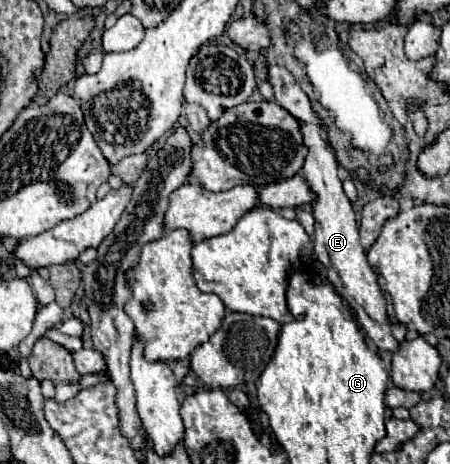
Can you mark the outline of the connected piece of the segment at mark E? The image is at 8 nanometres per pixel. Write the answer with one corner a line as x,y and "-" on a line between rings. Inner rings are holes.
268,65
268,81
274,87
276,103
286,109
292,117
298,119
300,129
302,129
302,139
304,147
308,149
304,167
300,175
306,179
310,185
312,193
316,199
312,201
312,213
316,219
316,233
314,233
314,255
324,267
326,279
336,287
336,291
348,301
348,305
356,311
358,321
366,333
366,337
378,347
386,351
396,351
398,341
392,337
388,313
386,313
386,301
384,295
378,287
378,277
374,269
366,261
366,253
358,241
358,225
356,225
356,215
352,209
350,199
346,197
342,183
338,179
338,163
334,159
334,153
330,151
330,143
326,139
328,127
324,121
318,117
318,113
312,109
308,95
300,89
296,83
294,75
286,71
280,65

